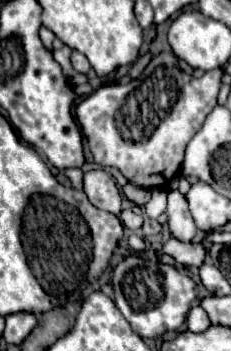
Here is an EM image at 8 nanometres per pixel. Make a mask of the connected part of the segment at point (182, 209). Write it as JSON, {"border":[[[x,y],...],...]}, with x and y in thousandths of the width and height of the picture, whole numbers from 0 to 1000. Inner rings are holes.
{"border":[[[740,541],[732,547],[732,570],[723,570],[723,638],[749,672],[766,672],[792,689],[827,689],[853,667],[853,644],[835,632],[835,615],[818,604],[810,570],[775,541]]]}

